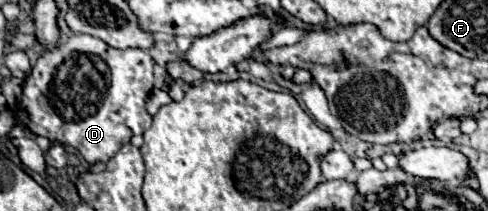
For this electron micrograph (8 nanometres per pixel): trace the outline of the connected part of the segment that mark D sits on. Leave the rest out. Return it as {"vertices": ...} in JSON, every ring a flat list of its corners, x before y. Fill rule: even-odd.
{"vertices":[[74,35,66,43,40,55,32,71,24,81,24,95,18,105,20,121,34,133,44,135,50,141,74,147,82,159,90,165,102,161,106,163,114,157,122,145,130,143,132,135,142,135,152,125,152,115,146,111,144,103,154,87,154,59,142,49,114,49,92,35],[104,63,106,69,98,69]]}

